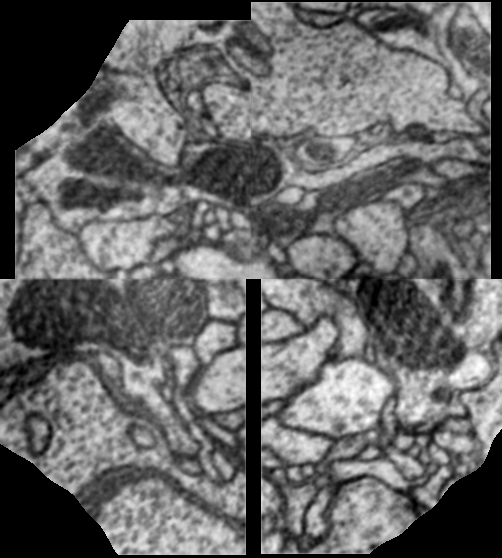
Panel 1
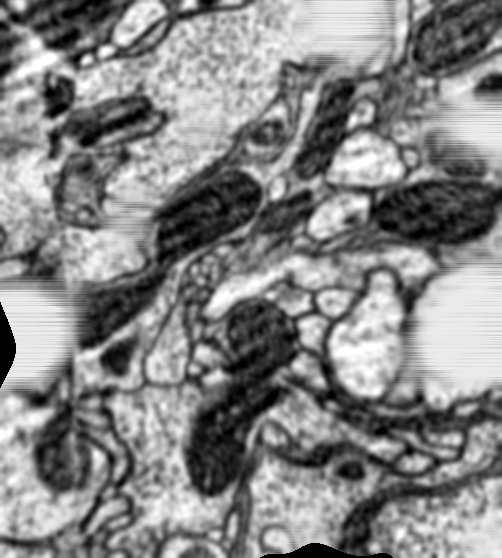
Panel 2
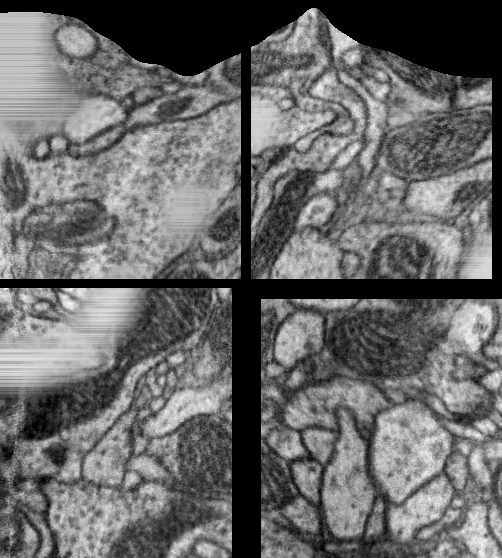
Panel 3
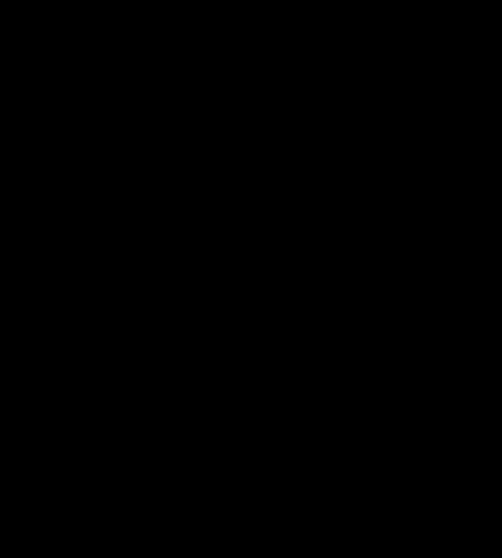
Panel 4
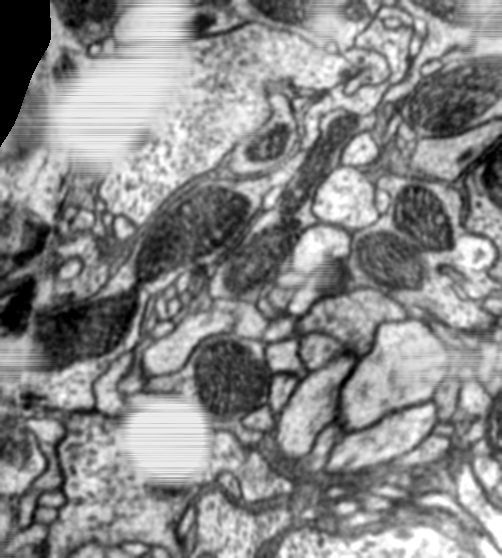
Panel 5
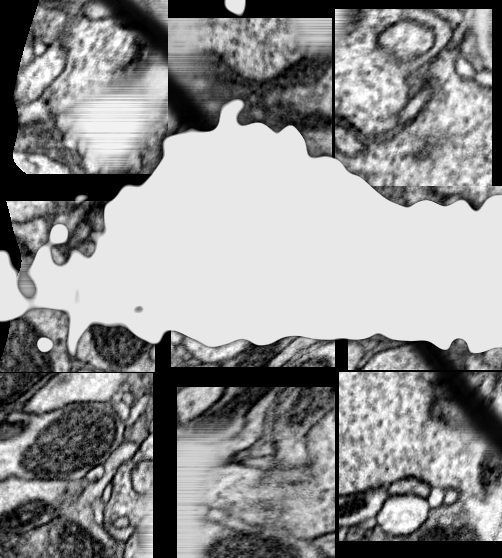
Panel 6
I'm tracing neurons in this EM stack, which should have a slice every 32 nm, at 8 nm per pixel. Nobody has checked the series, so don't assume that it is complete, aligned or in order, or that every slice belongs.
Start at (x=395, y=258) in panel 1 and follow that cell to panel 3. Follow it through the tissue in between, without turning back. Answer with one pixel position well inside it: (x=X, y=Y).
(x=307, y=266)

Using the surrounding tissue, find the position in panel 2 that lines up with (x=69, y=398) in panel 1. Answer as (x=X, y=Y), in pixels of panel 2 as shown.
(x=274, y=494)

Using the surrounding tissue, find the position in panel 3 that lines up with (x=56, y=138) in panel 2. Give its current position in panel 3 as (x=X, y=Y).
(x=16, y=232)

